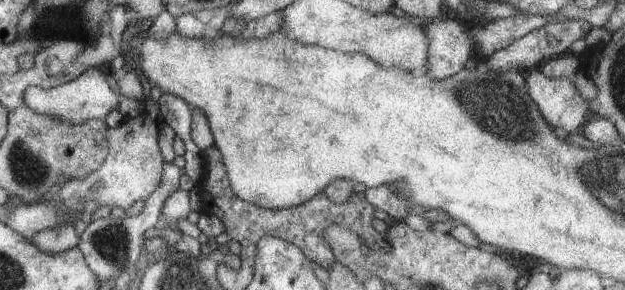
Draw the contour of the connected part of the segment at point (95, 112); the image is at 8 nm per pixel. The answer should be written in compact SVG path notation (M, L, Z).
M88 68L74 82L62 84L58 88L42 90L40 86L26 86L26 90L24 90L24 106L28 106L32 112L36 112L40 116L48 116L48 118L60 120L64 124L72 124L72 126L86 124L88 120L104 122L108 112L112 112L116 108L118 100L120 98L108 88L106 70L98 70L98 68Z

